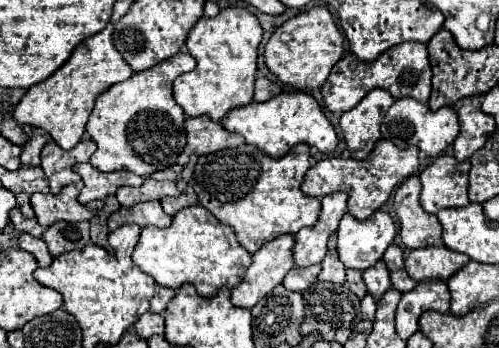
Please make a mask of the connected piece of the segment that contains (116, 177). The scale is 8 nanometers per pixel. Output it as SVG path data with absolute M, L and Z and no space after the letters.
M79 164L77 172L81 174L81 178L85 182L85 188L79 194L81 204L87 204L91 200L105 200L107 194L115 194L117 188L121 188L121 186L137 188L143 184L141 176L135 176L125 170L103 174L103 172L95 170L91 164Z

